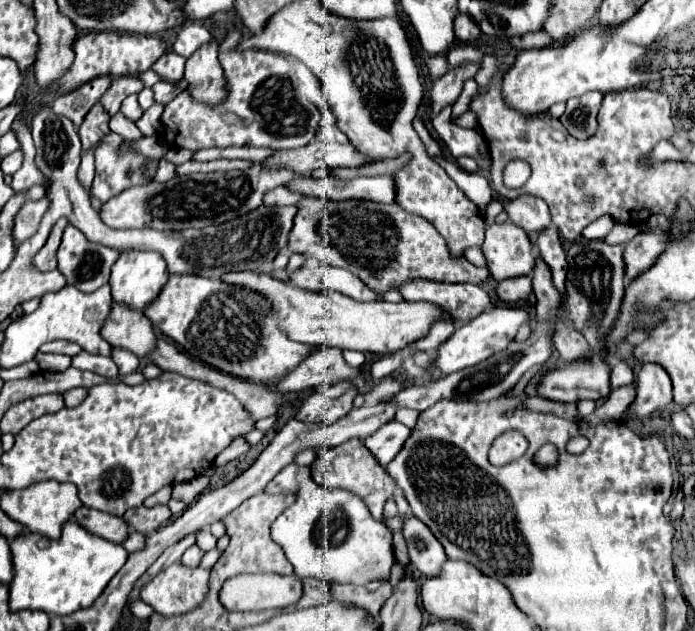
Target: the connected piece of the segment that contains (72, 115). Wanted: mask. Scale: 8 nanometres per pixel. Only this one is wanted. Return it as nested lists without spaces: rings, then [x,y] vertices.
[[[98,77],[96,81],[90,81],[88,85],[76,89],[76,93],[68,93],[68,97],[56,97],[52,109],[58,115],[68,117],[76,127],[80,127],[86,113],[100,101],[100,97],[110,89],[110,85],[110,77]]]

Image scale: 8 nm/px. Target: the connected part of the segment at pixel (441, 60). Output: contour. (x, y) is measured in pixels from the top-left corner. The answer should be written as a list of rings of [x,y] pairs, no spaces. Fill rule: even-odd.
[[[432,55],[432,57],[428,57],[426,59],[426,67],[428,67],[428,75],[430,75],[432,81],[436,81],[442,75],[446,75],[448,69],[450,69],[444,55]]]

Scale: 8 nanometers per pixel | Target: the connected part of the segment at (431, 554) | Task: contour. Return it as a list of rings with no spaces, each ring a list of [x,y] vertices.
[[[412,517],[404,523],[404,539],[408,543],[412,565],[424,577],[440,575],[440,569],[448,557],[444,553],[444,547],[432,535],[432,531],[422,521]]]

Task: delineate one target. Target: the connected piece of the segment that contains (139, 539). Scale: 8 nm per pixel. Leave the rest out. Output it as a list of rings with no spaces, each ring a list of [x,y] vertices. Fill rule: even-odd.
[[[130,531],[130,535],[126,537],[126,541],[122,543],[122,547],[128,551],[128,553],[132,553],[132,551],[138,551],[138,549],[142,549],[144,547],[144,535],[142,533],[138,533],[138,531]]]

